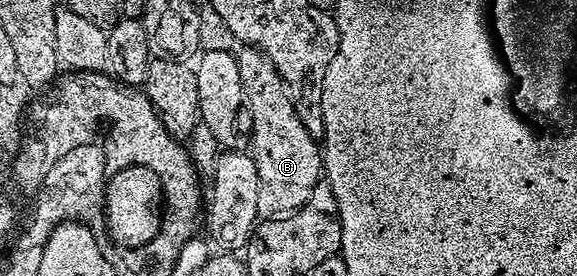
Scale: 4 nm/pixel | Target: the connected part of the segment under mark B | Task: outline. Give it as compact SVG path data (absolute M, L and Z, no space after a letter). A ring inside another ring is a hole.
M243 46L236 58L240 65L240 81L244 85L244 97L252 113L250 141L256 171L260 173L260 205L258 214L263 220L274 221L301 212L312 197L312 189L324 179L324 151L319 140L304 125L298 115L296 99L290 96L291 88L282 74L274 68L272 61L254 47Z

